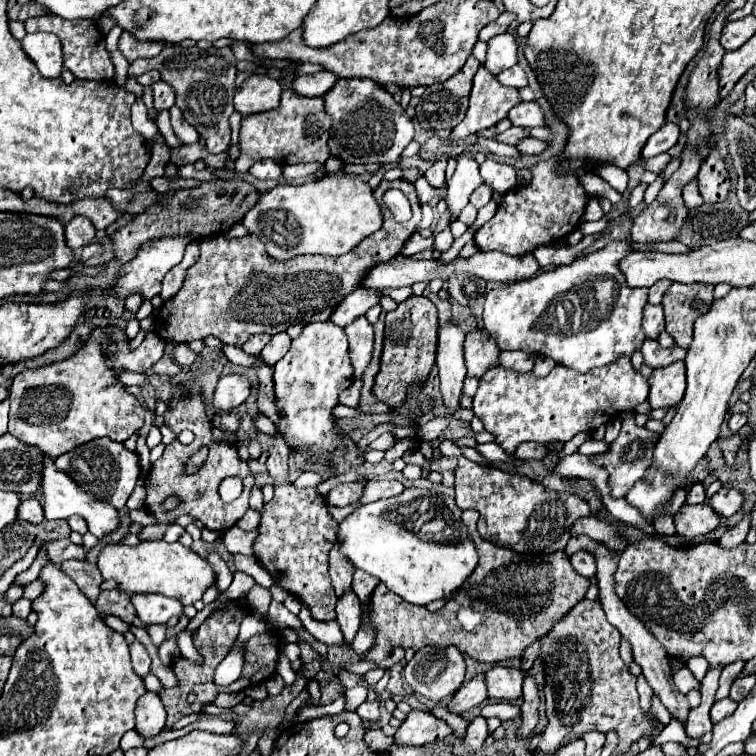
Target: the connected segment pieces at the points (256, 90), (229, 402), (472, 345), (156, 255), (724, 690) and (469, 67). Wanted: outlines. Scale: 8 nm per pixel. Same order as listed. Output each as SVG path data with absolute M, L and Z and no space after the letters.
M249 75L235 93L235 109L241 115L277 109L281 99L281 83L269 75Z
M241 375L221 377L219 385L215 387L215 393L213 393L213 407L219 413L221 411L229 413L247 399L249 389L251 389L251 383Z
M475 329L471 335L465 337L465 365L467 365L467 377L481 379L491 363L497 359L499 349L495 345L495 339L481 339L479 331Z
M179 237L179 239L155 239L141 245L135 259L123 265L115 293L121 299L137 291L143 295L143 299L159 295L165 273L177 263L181 263L185 245L189 241L191 237Z
M735 661L735 663L727 665L727 667L723 667L721 677L719 677L719 689L717 689L715 701L717 701L717 699L725 699L725 697L729 697L729 689L731 689L733 681L739 677L743 665L745 665L745 661Z
M471 55L461 71L455 73L451 79L447 79L445 83L429 85L425 89L419 105L415 107L417 119L425 129L453 129L457 123L463 121L469 105L473 77L479 67L481 63Z

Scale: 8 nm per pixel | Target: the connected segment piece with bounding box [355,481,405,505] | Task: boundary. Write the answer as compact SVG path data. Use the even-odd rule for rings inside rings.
M367 481L363 497L355 505L371 503L371 501L377 501L377 499L383 499L383 497L391 497L391 495L399 495L403 489L405 487L399 481Z

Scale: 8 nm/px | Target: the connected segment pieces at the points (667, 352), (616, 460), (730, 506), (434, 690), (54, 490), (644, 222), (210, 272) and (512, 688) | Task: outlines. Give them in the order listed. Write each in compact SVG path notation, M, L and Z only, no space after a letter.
M645 341L643 347L641 347L641 353L643 353L645 365L649 365L651 369L667 367L673 361L679 361L679 359L683 359L687 355L687 351L677 347L677 345L673 345L671 349L663 349L663 347L659 347L657 341Z
M633 409L621 411L621 419L623 419L621 433L619 433L619 437L609 445L609 449L607 449L605 453L599 453L599 455L589 457L593 465L603 467L603 469L609 473L609 487L611 487L613 499L623 497L623 495L635 485L635 481L639 481L639 479L645 475L647 467L651 465L651 455L653 455L655 441L659 439L657 433L653 433L653 431L645 429L645 427L637 427L637 425L635 425L635 411L633 411Z
M719 489L711 499L709 499L709 505L713 507L713 511L721 517L729 517L733 515L735 511L741 509L741 503L743 503L743 495L741 491L737 489Z
M425 647L405 665L407 685L431 699L441 701L453 695L465 677L465 661L457 647Z
M43 453L43 473L41 473L41 491L43 491L43 497L45 497L45 503L43 503L43 509L45 509L45 517L47 519L67 519L71 515L81 515L87 525L89 525L89 531L95 535L95 537L103 537L107 533L111 533L113 529L117 529L119 525L119 517L117 517L117 511L103 503L103 501L97 501L93 497L89 497L79 485L75 485L75 481L61 469L55 467L55 459L47 453Z
M687 153L687 157L683 157L681 167L669 177L669 181L667 181L667 183L663 185L663 189L659 191L657 199L655 199L649 207L645 207L639 217L635 217L635 221L633 221L633 231L631 231L631 235L633 235L631 239L633 239L633 241L645 243L645 245L661 243L661 241L677 241L679 231L681 231L681 227L685 225L687 215L689 215L687 207L683 205L681 191L683 191L683 187L685 187L689 181L693 181L693 179L697 177L697 171L699 171L701 163L703 163L703 161L699 161L699 157L695 157L695 153Z
M405 179L381 181L373 195L381 197L385 187L399 187L407 195L413 217L407 223L397 223L387 209L381 209L381 229L365 237L355 249L341 255L339 259L323 255L297 255L287 261L277 261L267 255L263 243L255 235L237 239L215 235L203 239L199 243L199 261L187 271L181 291L163 303L155 319L155 333L165 341L175 343L189 343L193 339L213 335L223 343L241 347L249 335L255 333L275 335L297 323L309 325L313 321L329 321L337 305L361 285L365 275L377 263L397 257L405 241L417 231L421 221L421 207L413 183Z
M493 667L485 671L485 685L491 699L509 699L515 701L521 697L523 673L515 667Z

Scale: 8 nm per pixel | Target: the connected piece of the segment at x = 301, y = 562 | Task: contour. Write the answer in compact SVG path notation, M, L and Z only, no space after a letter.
M279 433L273 437L273 445L269 447L269 459L267 459L267 469L275 477L275 497L263 507L263 517L261 517L261 527L259 527L259 537L253 543L253 555L259 559L259 563L269 571L273 581L281 585L285 591L297 595L309 609L311 615L319 621L333 621L335 619L335 591L329 579L329 551L335 545L335 529L337 521L327 513L327 507L323 503L323 497L315 489L293 489L291 481L285 479L287 475L287 443Z

